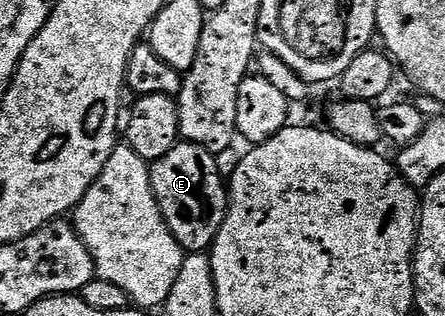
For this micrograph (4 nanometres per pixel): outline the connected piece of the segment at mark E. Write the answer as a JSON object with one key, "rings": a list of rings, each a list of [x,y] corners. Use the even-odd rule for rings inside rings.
{"rings":[[[176,143],[170,152],[151,161],[152,189],[162,218],[185,253],[208,252],[228,212],[228,188],[215,165],[215,155],[202,146]]]}

